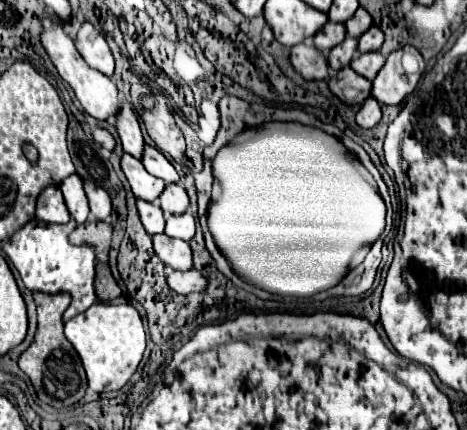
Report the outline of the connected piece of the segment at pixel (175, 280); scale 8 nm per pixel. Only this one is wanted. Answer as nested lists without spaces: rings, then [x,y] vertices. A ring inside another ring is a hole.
[[[168,270],[168,284],[174,292],[178,294],[192,294],[192,292],[206,292],[206,286],[208,286],[208,280],[198,272],[198,270],[192,270],[192,272],[172,272]]]

